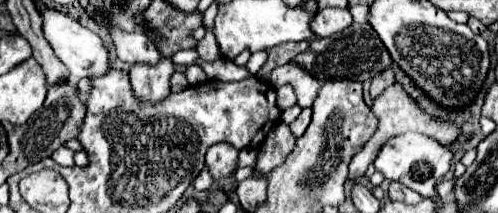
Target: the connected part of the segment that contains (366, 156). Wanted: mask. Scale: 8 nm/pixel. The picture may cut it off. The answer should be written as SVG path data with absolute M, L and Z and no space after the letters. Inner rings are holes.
M398 82L392 84L390 88L386 88L386 92L374 100L374 104L372 104L372 114L380 120L380 122L378 122L378 132L376 132L376 134L372 136L372 140L352 158L352 162L350 162L350 176L348 176L350 180L358 180L358 178L364 176L366 168L376 160L378 152L382 150L382 146L386 144L386 140L390 140L392 136L400 136L400 134L406 134L406 132L422 132L422 134L438 140L438 142L444 144L444 146L452 146L452 144L458 140L458 136L460 136L460 126L458 126L458 124L454 124L454 122L444 122L444 120L440 120L440 118L424 112L424 110L408 96L408 92L402 88L402 84L398 84Z

